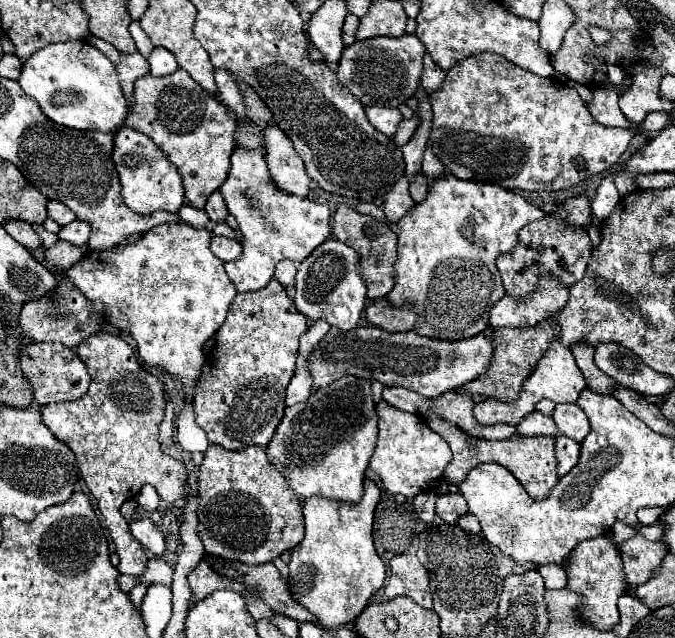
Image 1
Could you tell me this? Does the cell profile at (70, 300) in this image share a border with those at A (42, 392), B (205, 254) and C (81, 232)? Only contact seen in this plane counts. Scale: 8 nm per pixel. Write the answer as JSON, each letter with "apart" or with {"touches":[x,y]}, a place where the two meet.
{"A":{"touches":[51,342]},"B":{"touches":[83,296]},"C":"apart"}

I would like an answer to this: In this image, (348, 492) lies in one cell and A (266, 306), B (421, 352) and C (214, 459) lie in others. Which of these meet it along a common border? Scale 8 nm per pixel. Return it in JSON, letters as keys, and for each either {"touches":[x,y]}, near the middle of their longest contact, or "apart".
{"A":{"touches":[276,428]},"B":{"touches":[342,376]},"C":{"touches":[282,475]}}

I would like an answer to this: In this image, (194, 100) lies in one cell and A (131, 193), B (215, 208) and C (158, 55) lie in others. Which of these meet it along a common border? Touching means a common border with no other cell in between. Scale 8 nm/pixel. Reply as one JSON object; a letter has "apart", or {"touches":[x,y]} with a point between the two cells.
{"A":{"touches":[164,153]},"B":{"touches":[208,196]},"C":{"touches":[165,75]}}

